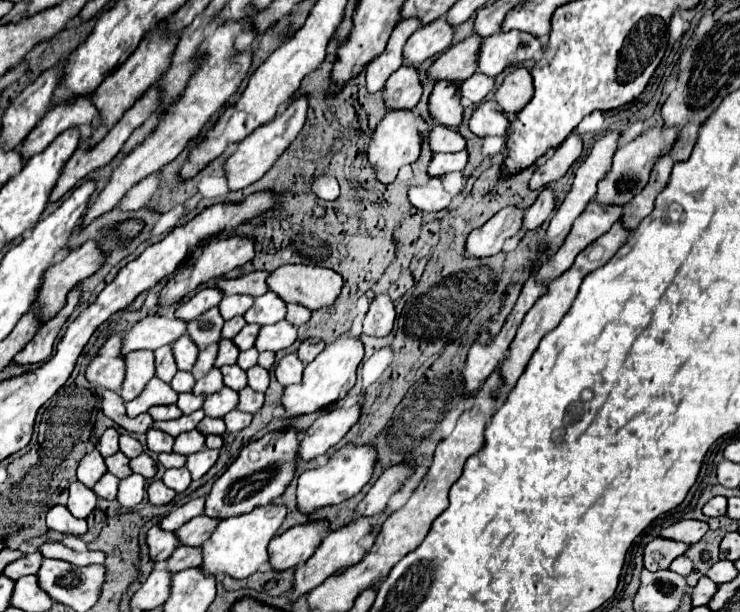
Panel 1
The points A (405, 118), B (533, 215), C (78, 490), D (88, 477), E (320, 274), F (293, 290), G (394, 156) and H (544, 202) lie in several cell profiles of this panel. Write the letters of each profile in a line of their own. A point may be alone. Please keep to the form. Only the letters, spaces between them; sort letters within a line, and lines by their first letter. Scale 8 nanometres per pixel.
A G
B H
C
D
E F

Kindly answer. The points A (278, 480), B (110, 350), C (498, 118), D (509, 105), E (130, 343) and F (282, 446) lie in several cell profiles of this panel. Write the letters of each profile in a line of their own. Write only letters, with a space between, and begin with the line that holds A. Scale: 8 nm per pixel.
A F
B
C
D
E

